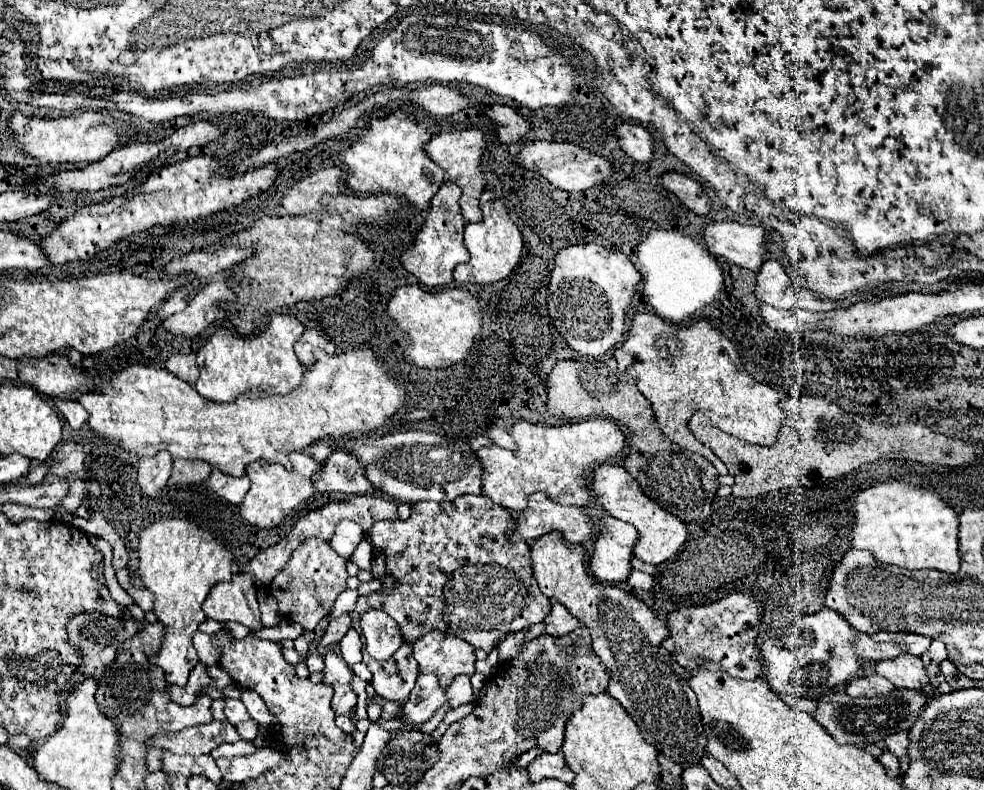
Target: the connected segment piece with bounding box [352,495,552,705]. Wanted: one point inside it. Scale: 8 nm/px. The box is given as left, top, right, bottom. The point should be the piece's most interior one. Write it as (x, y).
(458, 574)

